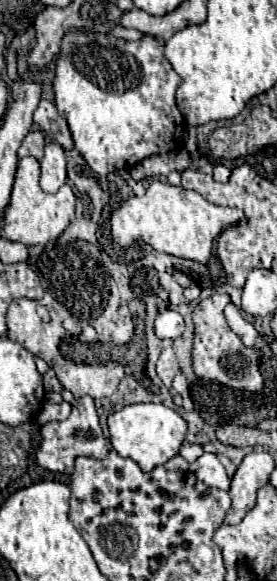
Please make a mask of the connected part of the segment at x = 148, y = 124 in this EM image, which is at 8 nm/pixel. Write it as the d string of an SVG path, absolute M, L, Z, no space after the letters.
M76 30L62 40L62 50L56 60L54 102L58 112L68 120L74 146L84 156L88 166L98 174L132 168L152 154L168 154L176 150L184 136L184 118L176 106L176 88L182 78L174 72L164 56L164 42L146 36L138 42L126 42L112 34Z

